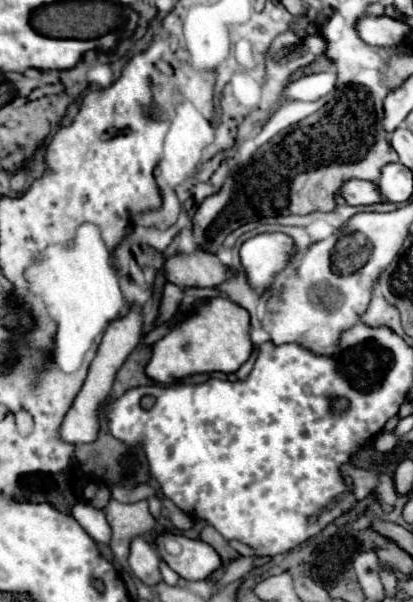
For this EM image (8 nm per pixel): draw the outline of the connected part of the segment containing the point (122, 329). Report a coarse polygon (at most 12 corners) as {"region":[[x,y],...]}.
{"region":[[138,306],[110,322],[62,422],[66,442],[100,432],[100,408],[142,336]]}

